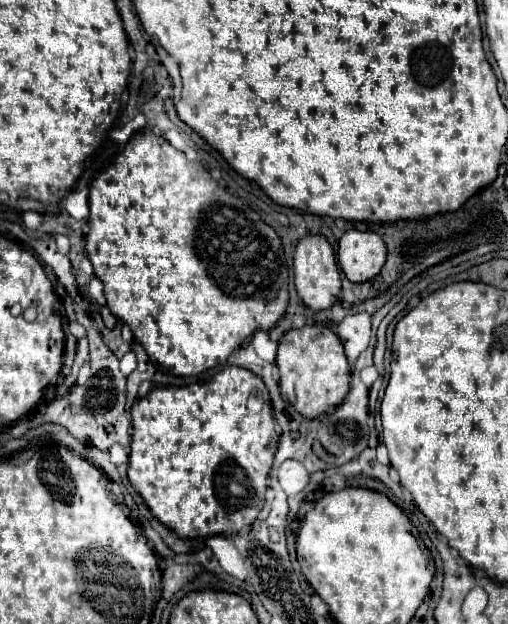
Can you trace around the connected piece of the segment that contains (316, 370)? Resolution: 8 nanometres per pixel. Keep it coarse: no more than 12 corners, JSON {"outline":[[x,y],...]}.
{"outline":[[327,325],[279,343],[281,395],[315,419],[343,401],[351,367]]}

